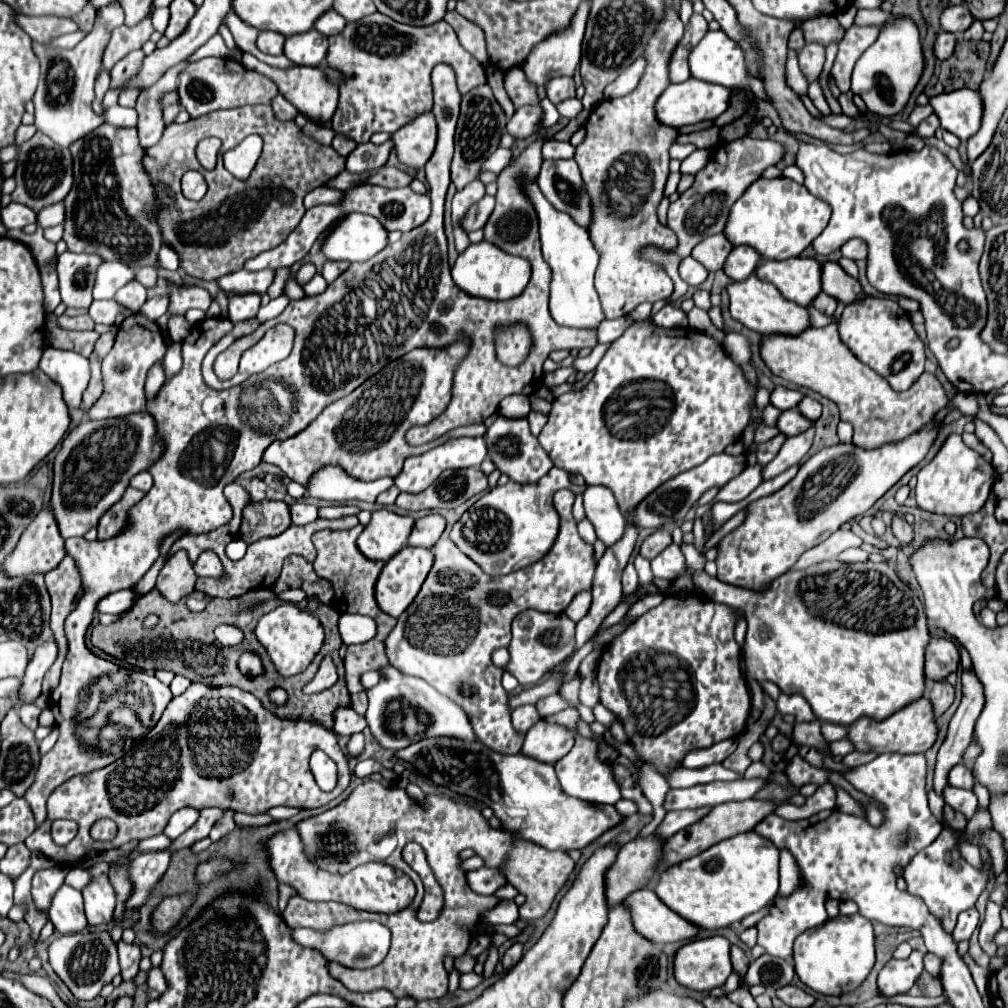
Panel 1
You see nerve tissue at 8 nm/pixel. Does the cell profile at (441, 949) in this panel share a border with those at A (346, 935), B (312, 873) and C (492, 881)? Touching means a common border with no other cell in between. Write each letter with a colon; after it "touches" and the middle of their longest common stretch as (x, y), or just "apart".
A: touches (349, 923)
B: touches (351, 869)
C: touches (472, 889)

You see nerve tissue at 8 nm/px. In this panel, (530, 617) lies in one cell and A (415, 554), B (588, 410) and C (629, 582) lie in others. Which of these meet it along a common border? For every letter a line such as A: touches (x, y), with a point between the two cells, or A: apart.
A: apart
B: touches (575, 637)
C: apart

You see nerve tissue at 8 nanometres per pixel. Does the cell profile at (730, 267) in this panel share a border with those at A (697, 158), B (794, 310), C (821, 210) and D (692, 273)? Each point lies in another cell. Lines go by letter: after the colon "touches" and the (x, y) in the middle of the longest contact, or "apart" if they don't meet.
A: apart
B: touches (743, 279)
C: touches (752, 247)
D: apart

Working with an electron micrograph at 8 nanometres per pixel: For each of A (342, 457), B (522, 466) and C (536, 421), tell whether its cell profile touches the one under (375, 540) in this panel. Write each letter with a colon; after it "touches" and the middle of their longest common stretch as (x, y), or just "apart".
A: apart
B: apart
C: apart

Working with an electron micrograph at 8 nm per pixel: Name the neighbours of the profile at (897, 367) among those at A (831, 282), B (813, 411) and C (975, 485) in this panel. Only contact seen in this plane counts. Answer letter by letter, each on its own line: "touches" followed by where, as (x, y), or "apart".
A: touches (858, 302)
B: apart
C: apart

